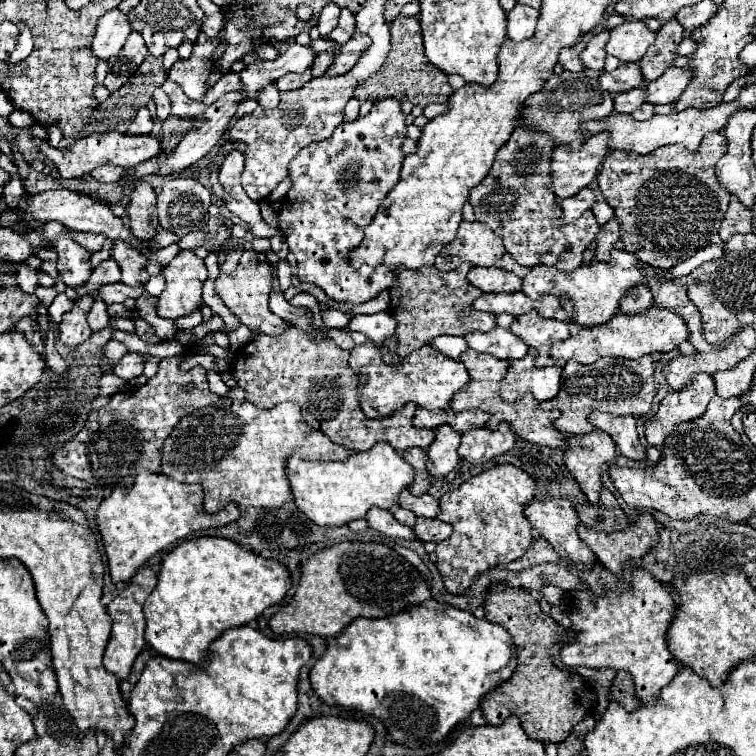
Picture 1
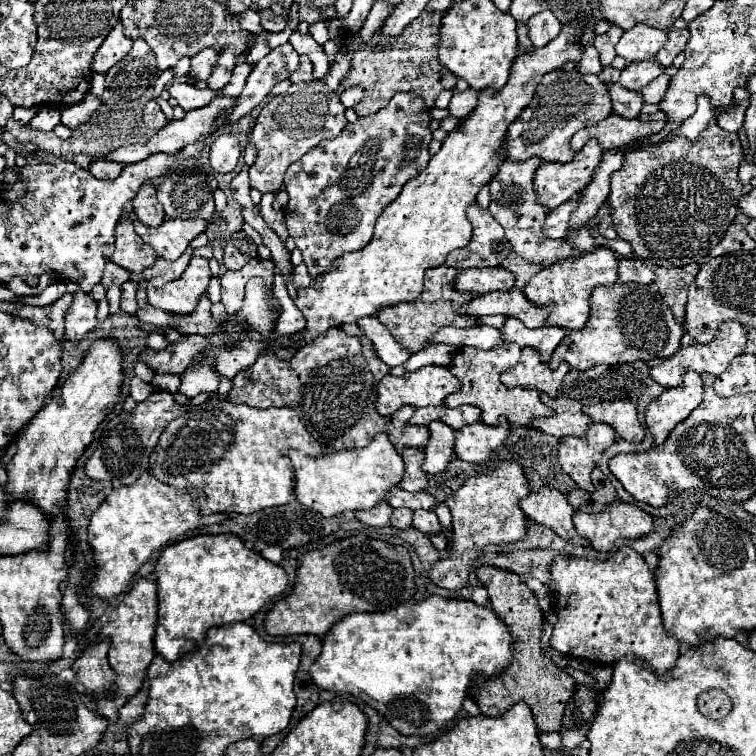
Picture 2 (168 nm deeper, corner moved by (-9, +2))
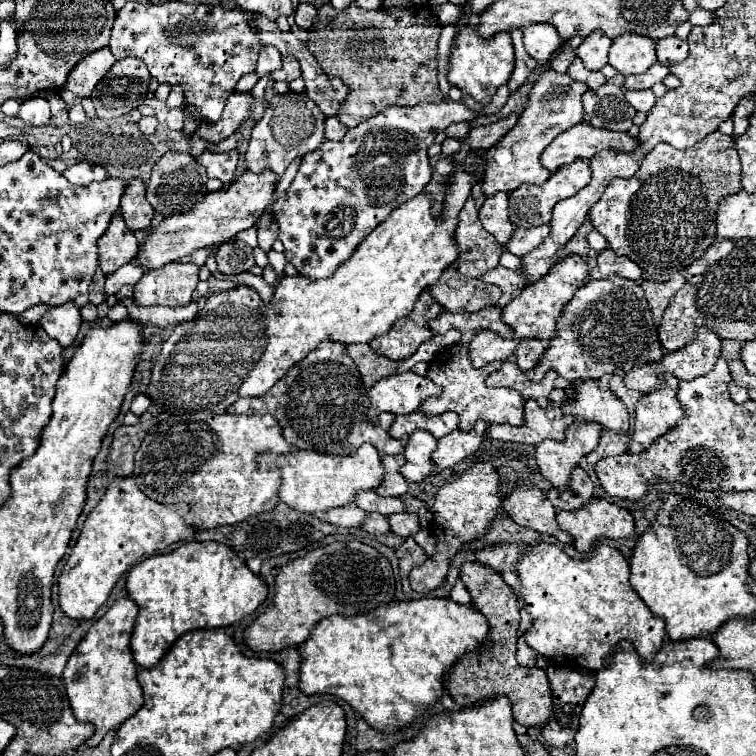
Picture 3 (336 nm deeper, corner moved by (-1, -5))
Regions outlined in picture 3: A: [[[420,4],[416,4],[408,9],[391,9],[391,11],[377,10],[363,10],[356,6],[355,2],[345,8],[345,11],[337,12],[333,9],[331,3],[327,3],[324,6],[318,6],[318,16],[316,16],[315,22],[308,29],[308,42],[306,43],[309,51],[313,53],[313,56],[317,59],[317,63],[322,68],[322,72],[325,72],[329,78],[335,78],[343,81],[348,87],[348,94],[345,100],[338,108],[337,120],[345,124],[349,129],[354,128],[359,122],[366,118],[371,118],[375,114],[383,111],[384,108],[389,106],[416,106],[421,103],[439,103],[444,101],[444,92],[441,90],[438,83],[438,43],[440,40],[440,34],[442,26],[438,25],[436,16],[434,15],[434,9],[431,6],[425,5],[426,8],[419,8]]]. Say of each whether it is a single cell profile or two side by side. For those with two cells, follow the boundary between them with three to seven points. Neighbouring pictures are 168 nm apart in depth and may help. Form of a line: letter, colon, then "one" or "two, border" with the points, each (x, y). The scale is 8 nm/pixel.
A: one

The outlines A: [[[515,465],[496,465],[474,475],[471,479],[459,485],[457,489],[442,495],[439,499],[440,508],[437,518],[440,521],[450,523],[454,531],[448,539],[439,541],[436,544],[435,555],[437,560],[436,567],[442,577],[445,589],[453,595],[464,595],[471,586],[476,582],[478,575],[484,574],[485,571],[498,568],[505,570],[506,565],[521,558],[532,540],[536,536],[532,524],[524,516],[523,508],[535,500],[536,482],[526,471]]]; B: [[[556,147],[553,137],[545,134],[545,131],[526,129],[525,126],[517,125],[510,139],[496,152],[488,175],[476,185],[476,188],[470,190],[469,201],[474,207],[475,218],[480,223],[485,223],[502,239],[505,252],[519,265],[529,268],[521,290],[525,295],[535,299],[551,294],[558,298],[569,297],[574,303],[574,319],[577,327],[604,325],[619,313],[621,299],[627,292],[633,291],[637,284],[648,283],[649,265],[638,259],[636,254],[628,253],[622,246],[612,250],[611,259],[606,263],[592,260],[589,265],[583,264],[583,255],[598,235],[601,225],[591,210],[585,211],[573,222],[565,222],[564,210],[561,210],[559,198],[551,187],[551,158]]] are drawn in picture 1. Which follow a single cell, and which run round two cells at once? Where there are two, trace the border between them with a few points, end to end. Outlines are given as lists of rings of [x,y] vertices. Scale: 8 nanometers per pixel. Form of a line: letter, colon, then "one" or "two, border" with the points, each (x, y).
A: one
B: two, border (583, 264), (571, 270), (560, 270), (548, 264), (536, 264), (529, 268)

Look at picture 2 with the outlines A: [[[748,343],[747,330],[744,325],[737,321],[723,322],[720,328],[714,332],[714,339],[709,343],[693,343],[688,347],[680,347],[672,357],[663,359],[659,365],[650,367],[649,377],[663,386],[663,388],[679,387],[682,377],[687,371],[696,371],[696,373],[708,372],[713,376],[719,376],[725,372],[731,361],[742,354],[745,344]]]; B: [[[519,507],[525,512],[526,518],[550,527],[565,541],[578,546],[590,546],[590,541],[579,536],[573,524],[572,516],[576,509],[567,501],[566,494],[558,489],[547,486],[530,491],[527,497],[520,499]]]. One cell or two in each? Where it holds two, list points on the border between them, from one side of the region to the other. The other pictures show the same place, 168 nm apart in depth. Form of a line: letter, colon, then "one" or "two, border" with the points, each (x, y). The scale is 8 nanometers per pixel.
A: one
B: one

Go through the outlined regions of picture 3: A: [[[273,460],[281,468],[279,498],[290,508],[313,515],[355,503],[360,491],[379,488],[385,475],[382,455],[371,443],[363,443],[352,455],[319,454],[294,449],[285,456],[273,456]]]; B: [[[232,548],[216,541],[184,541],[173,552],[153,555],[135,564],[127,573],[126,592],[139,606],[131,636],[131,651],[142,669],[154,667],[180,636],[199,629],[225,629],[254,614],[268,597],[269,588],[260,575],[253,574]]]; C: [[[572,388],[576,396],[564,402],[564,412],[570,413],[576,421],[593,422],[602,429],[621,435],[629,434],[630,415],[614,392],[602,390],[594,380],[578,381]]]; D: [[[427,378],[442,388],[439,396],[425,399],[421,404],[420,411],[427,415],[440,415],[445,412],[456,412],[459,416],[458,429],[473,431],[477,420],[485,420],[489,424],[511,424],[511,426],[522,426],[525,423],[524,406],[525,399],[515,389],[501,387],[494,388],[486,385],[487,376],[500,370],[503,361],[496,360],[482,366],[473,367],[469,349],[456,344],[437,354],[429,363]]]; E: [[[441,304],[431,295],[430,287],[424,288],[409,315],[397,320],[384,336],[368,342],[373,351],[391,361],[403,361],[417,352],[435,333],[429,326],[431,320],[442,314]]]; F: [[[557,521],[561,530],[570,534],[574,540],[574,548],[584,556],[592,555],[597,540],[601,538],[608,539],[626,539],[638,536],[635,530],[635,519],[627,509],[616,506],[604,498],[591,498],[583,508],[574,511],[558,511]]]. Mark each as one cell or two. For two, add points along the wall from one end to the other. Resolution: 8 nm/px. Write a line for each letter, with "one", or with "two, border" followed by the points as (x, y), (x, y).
A: one
B: one
C: one
D: one
E: one
F: one

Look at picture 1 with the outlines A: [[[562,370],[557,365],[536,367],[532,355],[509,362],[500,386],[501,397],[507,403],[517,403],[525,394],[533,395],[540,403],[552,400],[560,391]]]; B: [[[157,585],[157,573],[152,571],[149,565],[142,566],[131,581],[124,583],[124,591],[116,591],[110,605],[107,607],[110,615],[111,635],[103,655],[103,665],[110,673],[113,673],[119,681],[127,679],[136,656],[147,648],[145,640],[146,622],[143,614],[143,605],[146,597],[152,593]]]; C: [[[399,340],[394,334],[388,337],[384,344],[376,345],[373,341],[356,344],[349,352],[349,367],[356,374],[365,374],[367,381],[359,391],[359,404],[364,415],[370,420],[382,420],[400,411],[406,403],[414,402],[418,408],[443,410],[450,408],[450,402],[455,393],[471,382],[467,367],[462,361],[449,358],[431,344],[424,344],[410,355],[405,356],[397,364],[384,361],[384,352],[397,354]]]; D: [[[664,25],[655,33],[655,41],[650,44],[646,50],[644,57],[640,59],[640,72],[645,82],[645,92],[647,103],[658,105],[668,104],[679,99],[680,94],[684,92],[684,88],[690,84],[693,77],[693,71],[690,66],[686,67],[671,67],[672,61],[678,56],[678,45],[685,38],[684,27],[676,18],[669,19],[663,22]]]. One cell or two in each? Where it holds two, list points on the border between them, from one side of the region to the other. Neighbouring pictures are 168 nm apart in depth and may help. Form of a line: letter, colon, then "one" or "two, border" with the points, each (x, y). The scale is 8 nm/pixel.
A: one
B: one
C: one
D: two, border (670, 65), (658, 78), (645, 84)

